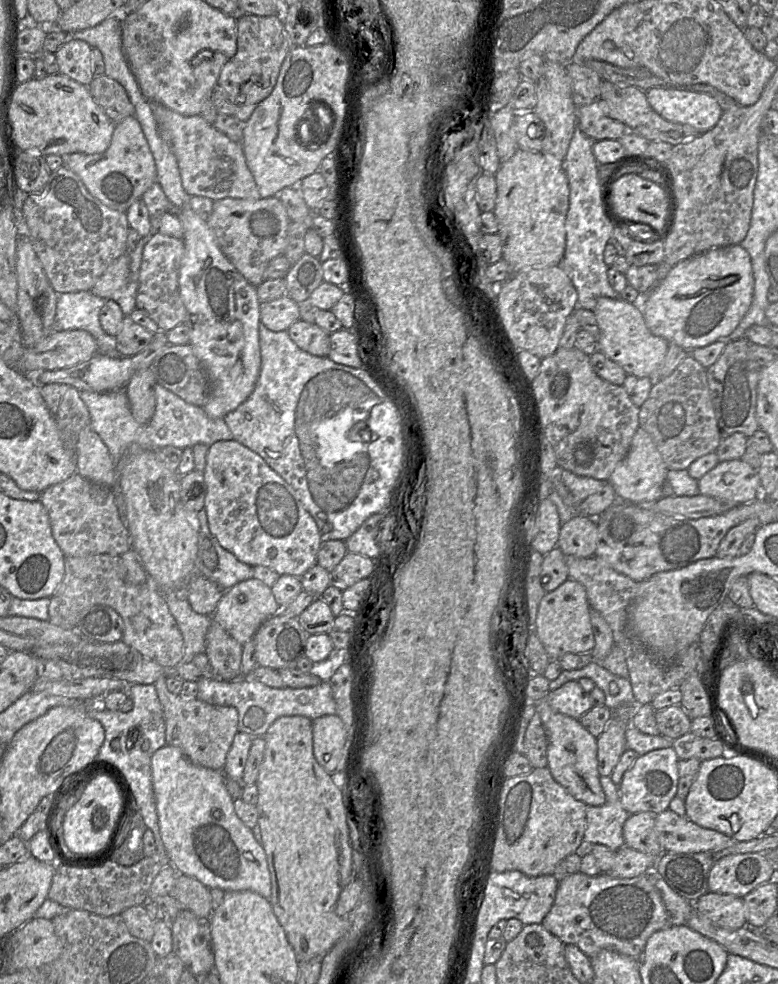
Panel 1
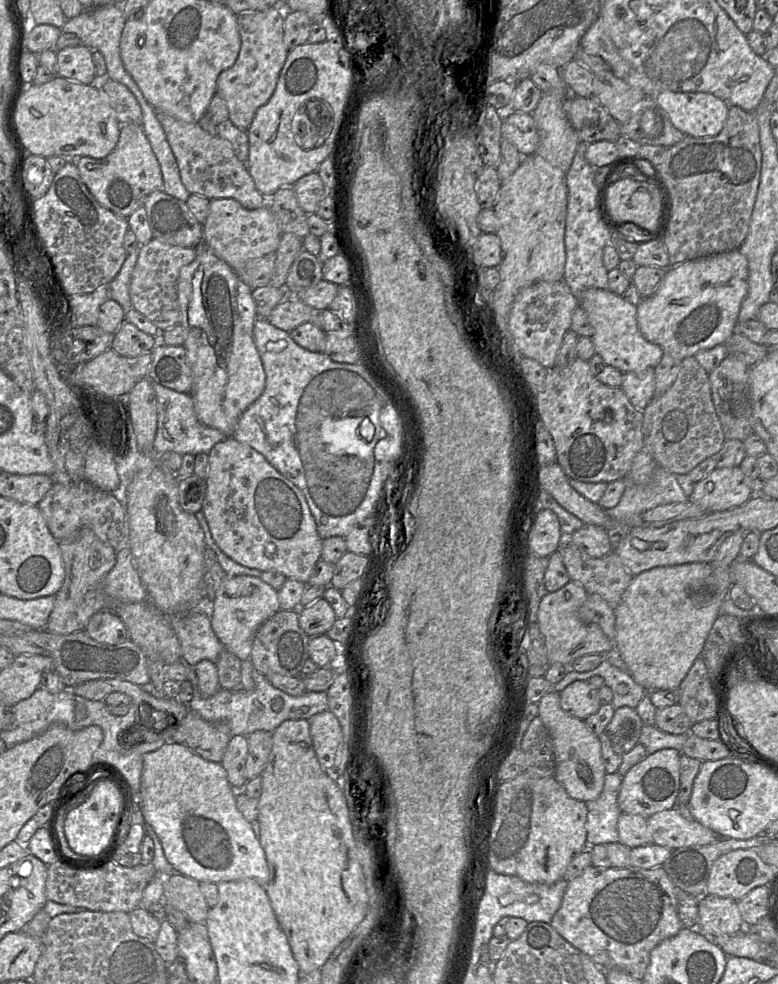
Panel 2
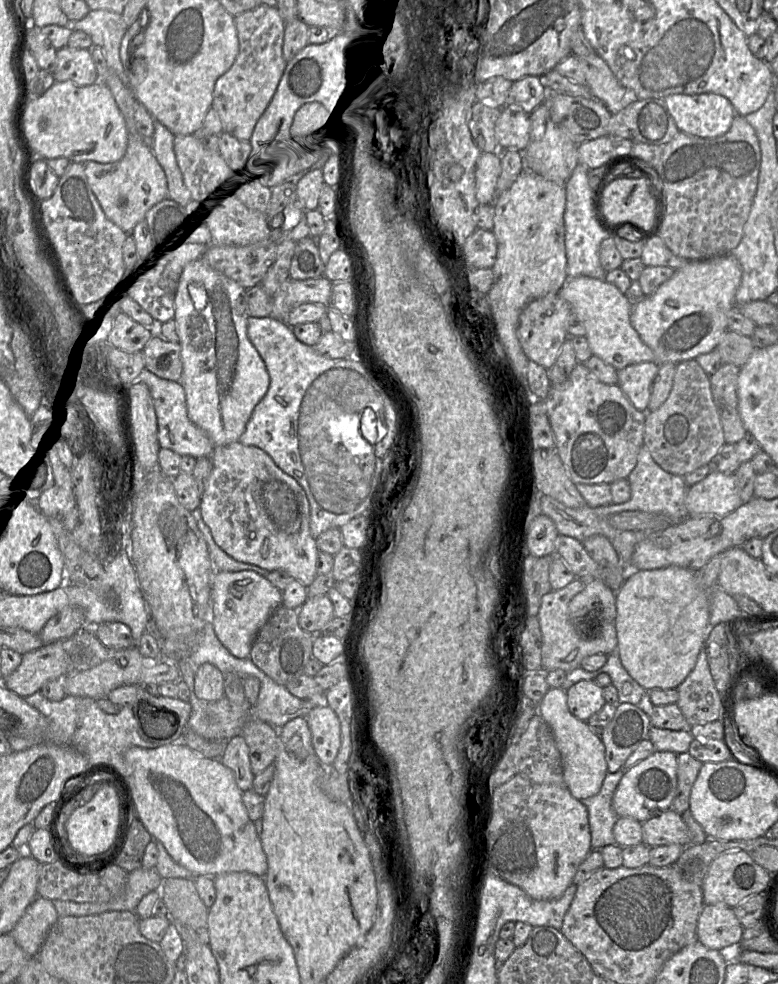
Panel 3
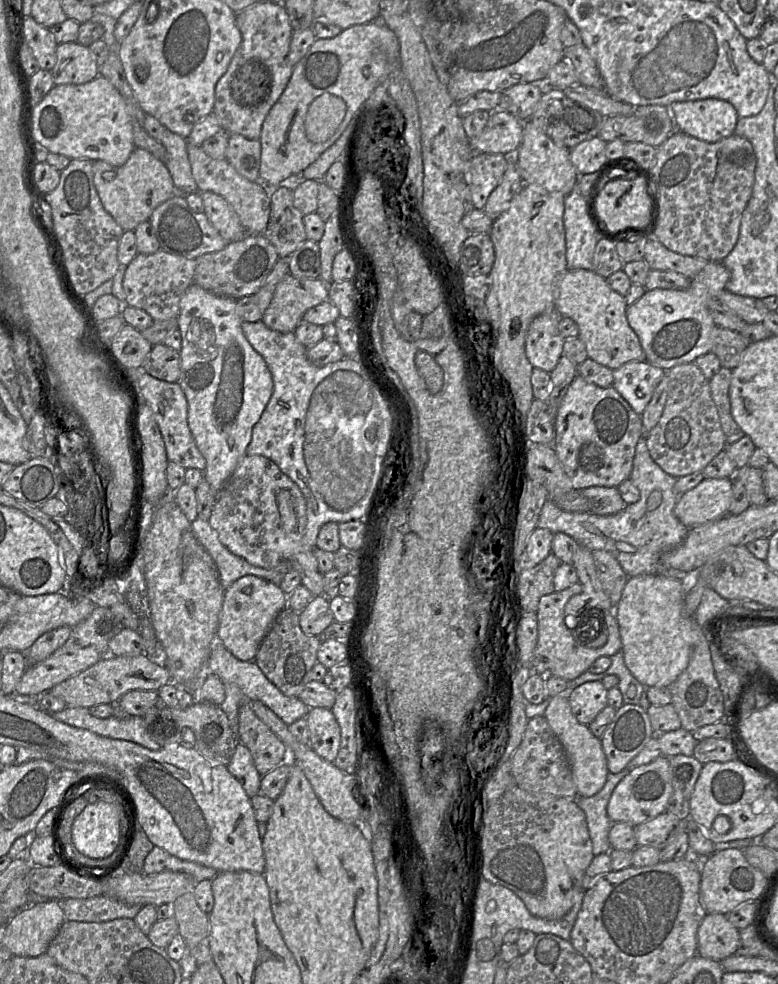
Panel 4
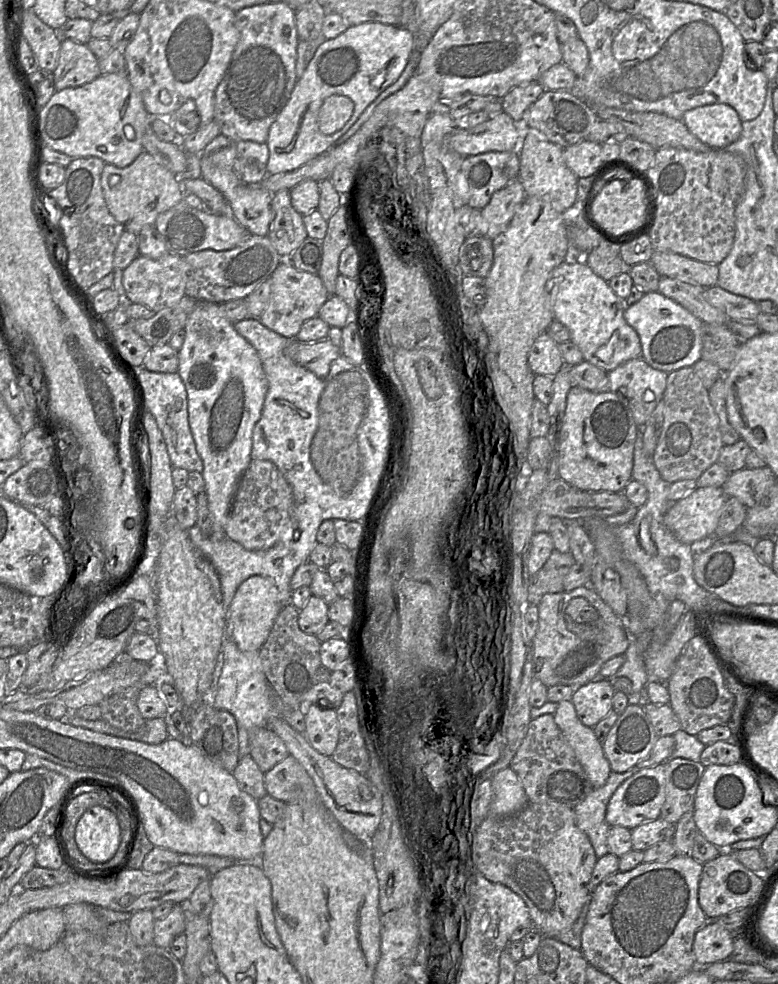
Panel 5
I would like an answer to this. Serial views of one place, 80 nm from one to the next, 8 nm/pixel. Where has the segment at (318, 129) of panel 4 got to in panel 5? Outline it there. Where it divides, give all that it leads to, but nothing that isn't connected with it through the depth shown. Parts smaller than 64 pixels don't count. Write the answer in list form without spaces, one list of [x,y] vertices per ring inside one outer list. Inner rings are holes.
[[[344,95],[327,97],[318,113],[318,126],[324,135],[332,135],[341,130],[353,114],[354,102]]]

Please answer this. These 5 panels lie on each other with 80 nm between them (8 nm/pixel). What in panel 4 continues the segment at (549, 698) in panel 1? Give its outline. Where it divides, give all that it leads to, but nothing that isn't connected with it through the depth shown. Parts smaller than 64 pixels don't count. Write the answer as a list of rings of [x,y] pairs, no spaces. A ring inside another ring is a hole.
[[[590,681],[570,693],[571,712],[579,723],[589,725],[608,706],[607,691],[601,681]]]

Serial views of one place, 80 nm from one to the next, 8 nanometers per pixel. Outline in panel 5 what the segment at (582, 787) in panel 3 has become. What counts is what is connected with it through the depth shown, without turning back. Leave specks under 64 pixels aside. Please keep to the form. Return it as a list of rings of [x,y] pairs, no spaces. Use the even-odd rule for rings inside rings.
[[[569,700],[557,704],[554,721],[573,749],[585,774],[594,789],[602,787],[610,773],[610,765],[597,740],[593,728],[586,727],[577,717],[574,705]]]

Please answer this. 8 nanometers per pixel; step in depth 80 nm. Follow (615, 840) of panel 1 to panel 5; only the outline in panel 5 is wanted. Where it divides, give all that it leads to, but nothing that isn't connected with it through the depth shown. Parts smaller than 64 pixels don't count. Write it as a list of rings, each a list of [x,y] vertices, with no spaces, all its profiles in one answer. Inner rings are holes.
[[[635,766],[623,773],[611,771],[606,783],[594,789],[573,809],[576,825],[588,837],[597,858],[609,853],[607,835],[610,826],[605,818],[608,802],[621,783],[638,771]]]

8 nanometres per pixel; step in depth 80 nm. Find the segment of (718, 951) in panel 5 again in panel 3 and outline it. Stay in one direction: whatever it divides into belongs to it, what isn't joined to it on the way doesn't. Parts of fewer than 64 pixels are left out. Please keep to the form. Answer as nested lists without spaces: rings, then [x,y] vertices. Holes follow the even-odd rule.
[[[704,905],[697,922],[697,940],[709,949],[727,953],[738,946],[743,930],[733,908]]]

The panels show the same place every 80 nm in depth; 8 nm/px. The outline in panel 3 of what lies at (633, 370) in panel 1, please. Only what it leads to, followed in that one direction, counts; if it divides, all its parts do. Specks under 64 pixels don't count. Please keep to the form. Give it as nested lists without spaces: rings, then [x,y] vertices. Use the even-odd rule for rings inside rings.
[[[578,276],[568,278],[559,294],[569,304],[571,313],[583,323],[591,353],[605,364],[621,370],[629,365],[655,361],[654,353],[630,323],[632,306],[614,285],[606,280]]]

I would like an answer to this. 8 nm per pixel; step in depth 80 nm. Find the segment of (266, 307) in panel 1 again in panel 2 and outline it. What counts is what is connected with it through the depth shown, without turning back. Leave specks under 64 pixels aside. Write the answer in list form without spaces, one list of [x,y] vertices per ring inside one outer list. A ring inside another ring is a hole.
[[[288,295],[267,317],[269,323],[276,328],[291,332],[297,326],[308,322],[315,309],[306,305],[294,295]]]

